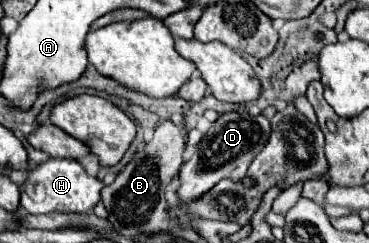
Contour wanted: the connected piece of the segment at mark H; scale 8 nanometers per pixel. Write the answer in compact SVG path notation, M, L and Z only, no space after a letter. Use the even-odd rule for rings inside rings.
M51 158L45 164L29 170L29 176L25 184L21 186L21 206L29 214L51 214L51 212L91 212L99 200L101 200L101 190L105 184L89 174L85 174L85 168L77 160L69 158Z

